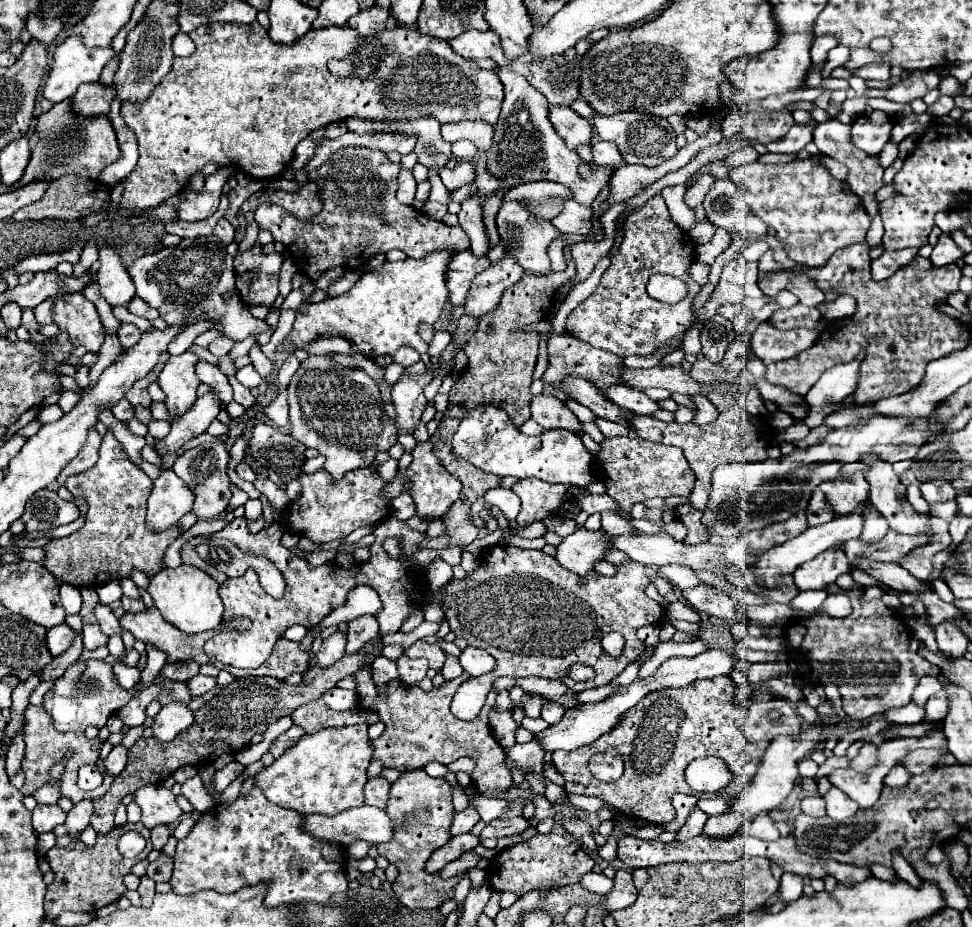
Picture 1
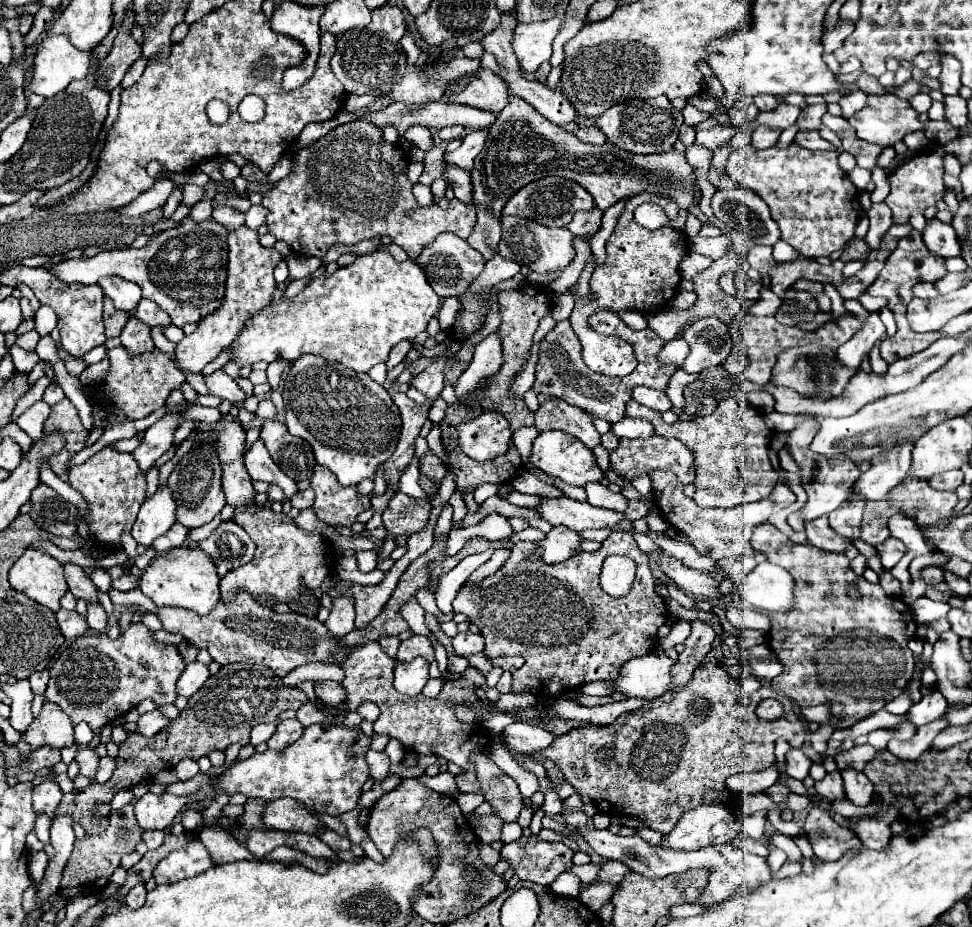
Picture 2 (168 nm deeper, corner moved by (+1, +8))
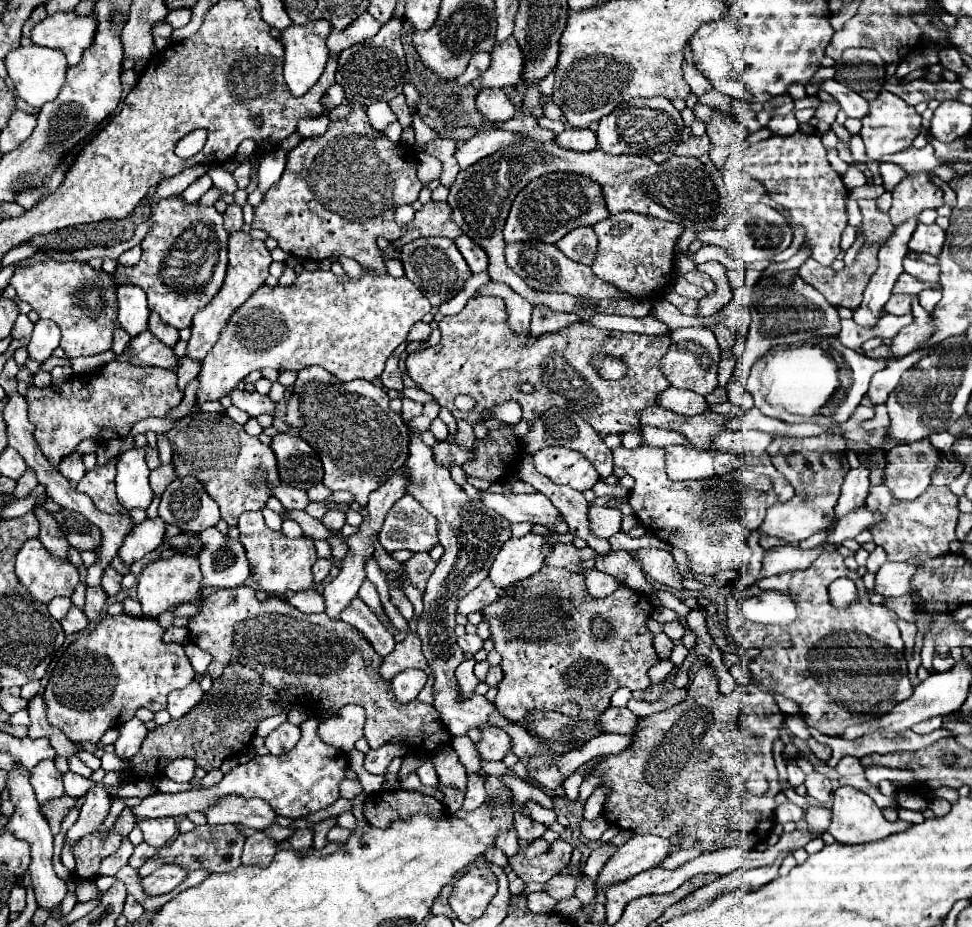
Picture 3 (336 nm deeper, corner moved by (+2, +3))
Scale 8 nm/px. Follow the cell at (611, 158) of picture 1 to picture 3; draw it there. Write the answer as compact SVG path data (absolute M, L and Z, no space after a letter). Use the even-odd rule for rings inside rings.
M565 129L557 135L557 145L571 151L593 151L597 149L597 135L593 129Z

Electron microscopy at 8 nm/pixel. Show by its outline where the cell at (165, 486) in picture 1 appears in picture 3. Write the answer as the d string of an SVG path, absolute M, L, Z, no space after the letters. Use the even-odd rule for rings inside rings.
M161 517L145 519L125 537L117 555L125 565L131 565L141 557L145 557L147 553L155 551L161 545L163 535L165 535L165 521Z

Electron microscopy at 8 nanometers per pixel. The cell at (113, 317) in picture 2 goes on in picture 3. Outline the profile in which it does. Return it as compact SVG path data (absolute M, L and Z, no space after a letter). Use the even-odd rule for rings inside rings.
M117 325L117 327L115 327L115 339L113 339L113 347L111 347L111 349L113 349L117 355L121 355L121 353L125 351L129 339L131 339L131 337Z

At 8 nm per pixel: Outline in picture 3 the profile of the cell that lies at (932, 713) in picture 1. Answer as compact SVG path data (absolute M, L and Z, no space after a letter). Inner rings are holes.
M933 717L933 719L927 719L927 721L919 723L919 725L915 725L913 731L919 733L919 735L925 735L925 733L931 733L931 731L939 729L941 725L943 725L943 717Z

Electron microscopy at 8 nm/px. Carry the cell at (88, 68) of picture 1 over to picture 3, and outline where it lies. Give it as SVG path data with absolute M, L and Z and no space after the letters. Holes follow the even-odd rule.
M27 45L27 47L19 47L19 49L11 51L11 53L7 53L5 67L7 67L9 77L15 83L17 95L21 99L25 99L33 107L43 107L45 103L55 101L55 97L59 95L59 89L63 85L65 71L67 71L67 61L63 57L63 53L57 51L57 49Z

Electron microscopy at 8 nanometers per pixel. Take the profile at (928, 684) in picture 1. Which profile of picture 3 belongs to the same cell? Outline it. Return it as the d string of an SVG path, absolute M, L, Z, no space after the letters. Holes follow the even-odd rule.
M935 653L935 657L933 657L933 667L935 667L935 671L949 671L949 669L955 667L955 659L953 659L951 655L939 657L939 655Z

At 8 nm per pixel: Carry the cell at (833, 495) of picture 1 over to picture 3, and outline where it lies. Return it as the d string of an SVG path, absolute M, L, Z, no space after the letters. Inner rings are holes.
M819 435L811 439L789 439L789 437L773 439L773 443L767 447L769 457L777 471L781 471L785 479L793 485L795 497L767 509L763 525L759 527L763 535L771 535L789 545L797 545L799 541L811 537L813 533L825 531L835 521L833 509L837 505L849 463L845 457L831 455L831 451L841 449L845 449L845 439L841 435Z

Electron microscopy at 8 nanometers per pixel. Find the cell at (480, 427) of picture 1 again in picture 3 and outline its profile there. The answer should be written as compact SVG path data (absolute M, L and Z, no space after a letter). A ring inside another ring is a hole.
M545 447L532 457L535 469L555 485L569 485L577 491L587 491L599 481L599 473L579 451L567 447Z

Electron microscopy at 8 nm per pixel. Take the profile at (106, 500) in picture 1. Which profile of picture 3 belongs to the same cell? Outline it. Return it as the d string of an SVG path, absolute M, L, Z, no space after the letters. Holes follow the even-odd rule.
M97 465L93 471L87 471L85 477L79 481L77 491L89 495L99 511L105 513L123 511L123 507L115 497L115 465L103 467Z

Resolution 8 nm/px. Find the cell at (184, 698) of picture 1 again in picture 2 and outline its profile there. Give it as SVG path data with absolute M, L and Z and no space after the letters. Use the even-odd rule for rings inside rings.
M130 624L116 640L110 640L106 634L76 638L50 668L46 700L58 704L70 716L72 724L88 722L88 726L94 730L94 734L98 734L102 726L124 716L128 710L138 706L138 702L142 702L144 698L152 698L156 702L156 706L174 704L174 700L178 698L176 682L184 668L186 668L186 664L184 664L182 656L178 654L176 646L166 646L166 644L154 642L152 632L144 624Z

